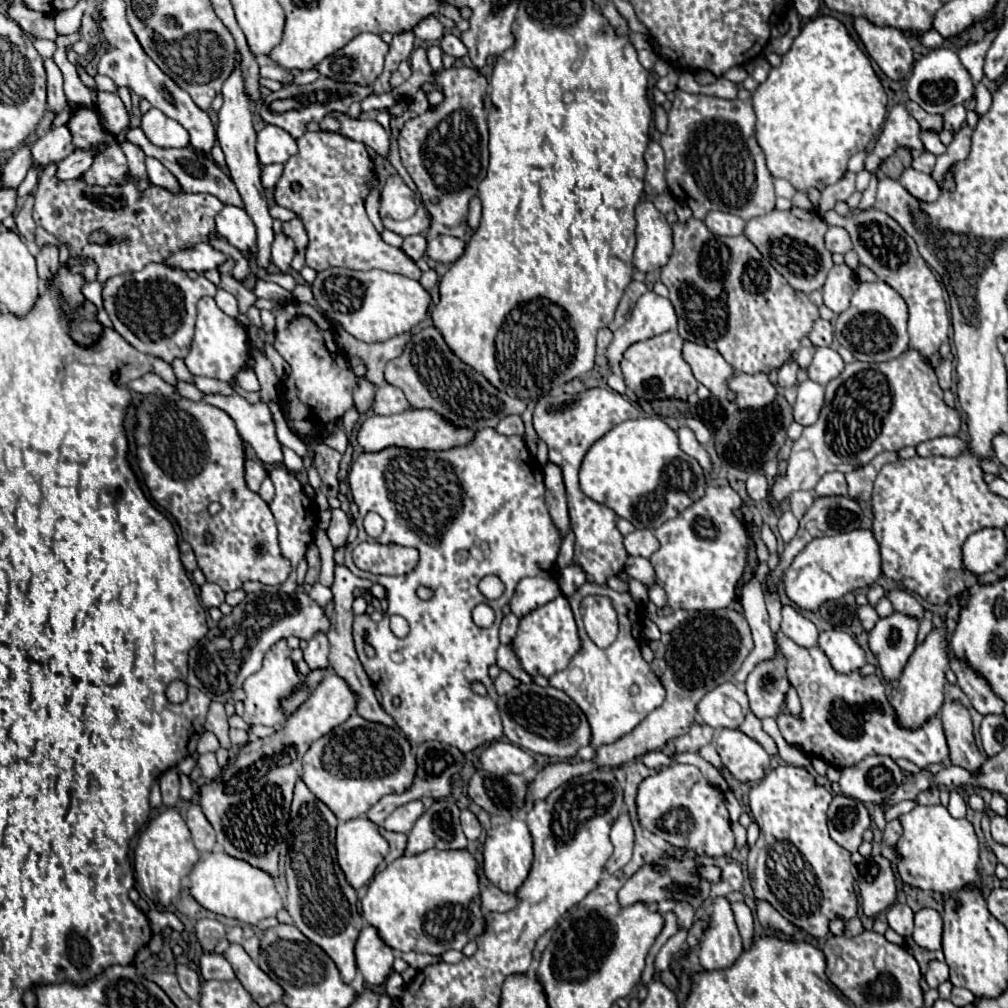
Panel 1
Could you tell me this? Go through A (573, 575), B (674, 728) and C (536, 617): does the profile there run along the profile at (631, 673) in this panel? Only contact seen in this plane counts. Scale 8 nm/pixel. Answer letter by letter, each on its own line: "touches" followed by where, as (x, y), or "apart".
A: touches (576, 589)
B: touches (643, 718)
C: touches (577, 633)

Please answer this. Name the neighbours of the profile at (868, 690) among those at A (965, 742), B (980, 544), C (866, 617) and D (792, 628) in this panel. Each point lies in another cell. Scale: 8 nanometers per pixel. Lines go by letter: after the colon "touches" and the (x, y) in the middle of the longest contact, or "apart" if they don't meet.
A: touches (944, 735)
B: apart
C: apart
D: touches (795, 642)

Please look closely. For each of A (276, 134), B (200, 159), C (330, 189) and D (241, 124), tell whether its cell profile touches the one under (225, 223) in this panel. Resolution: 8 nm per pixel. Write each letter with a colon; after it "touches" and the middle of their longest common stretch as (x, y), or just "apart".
A: apart
B: touches (234, 204)
C: apart
D: touches (254, 225)

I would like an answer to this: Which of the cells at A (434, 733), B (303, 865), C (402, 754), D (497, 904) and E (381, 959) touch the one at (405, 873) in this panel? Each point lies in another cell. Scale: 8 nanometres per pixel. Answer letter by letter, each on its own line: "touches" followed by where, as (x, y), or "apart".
A: apart
B: touches (362, 917)
C: apart
D: touches (479, 900)
E: touches (379, 937)

